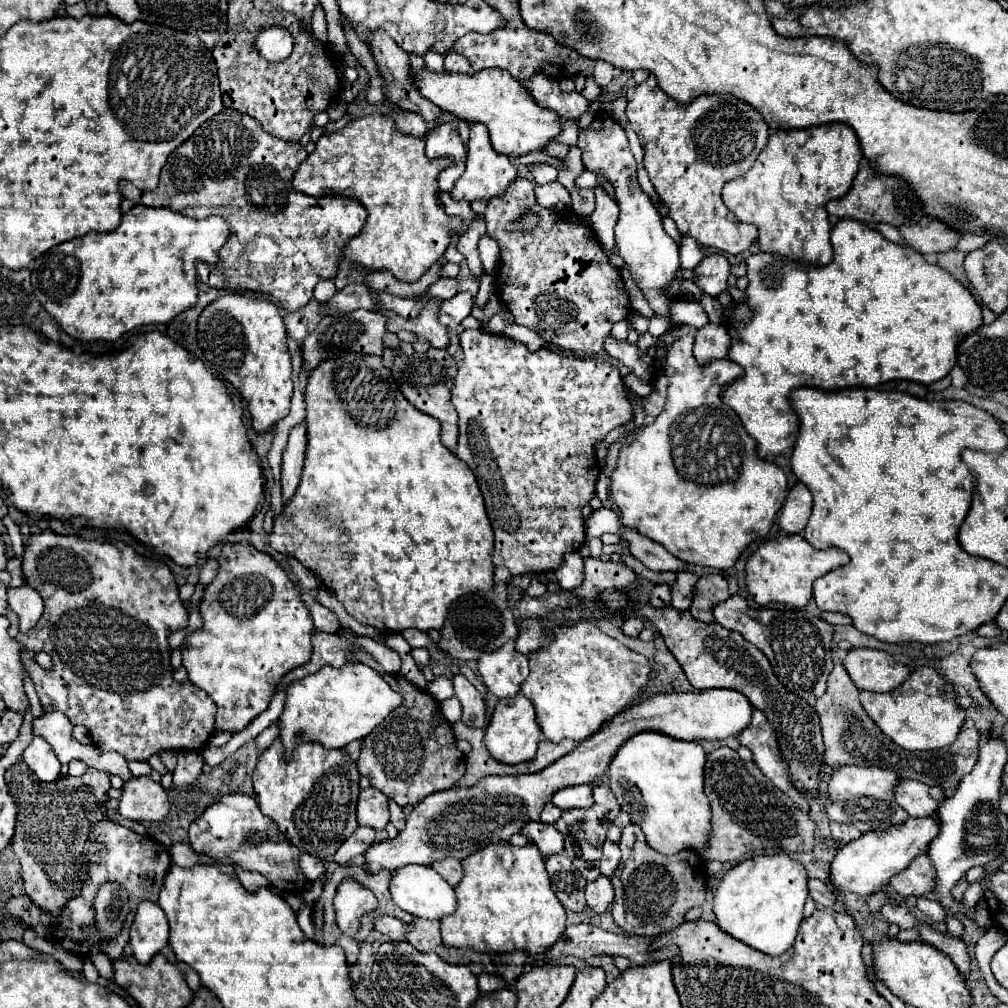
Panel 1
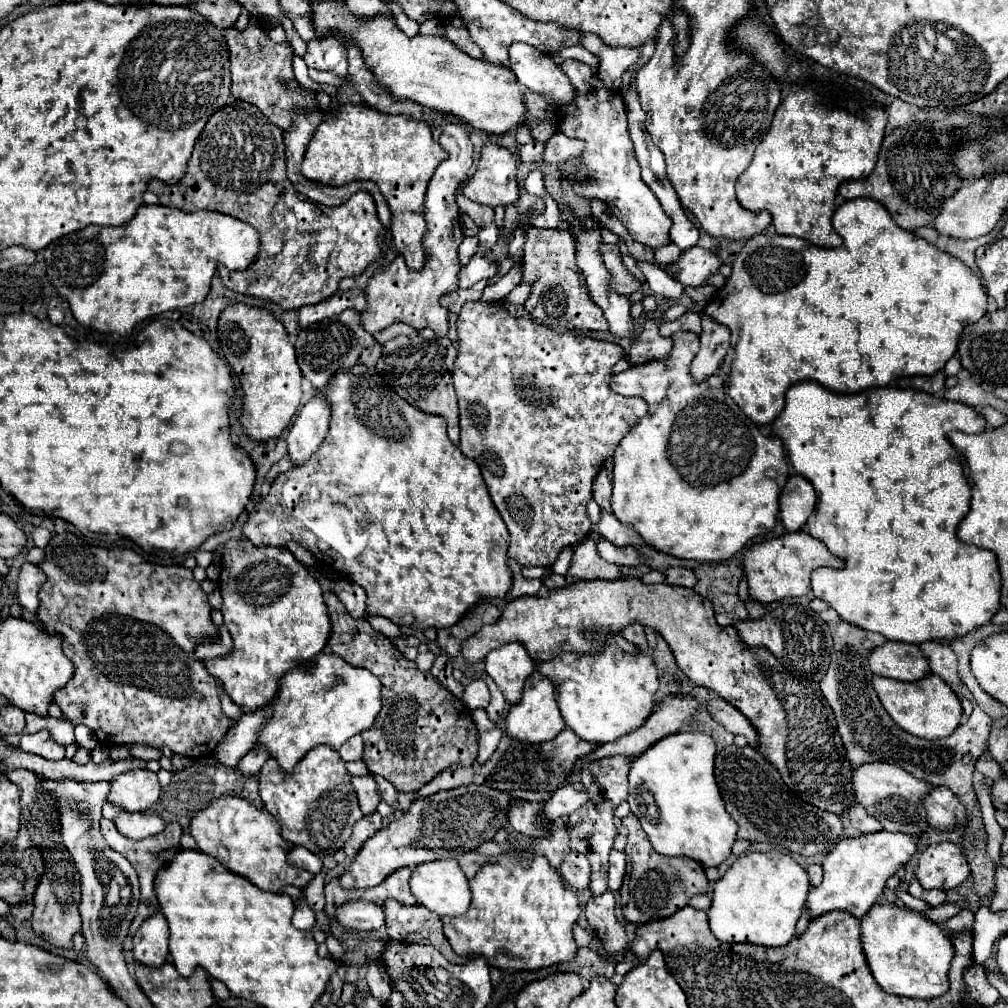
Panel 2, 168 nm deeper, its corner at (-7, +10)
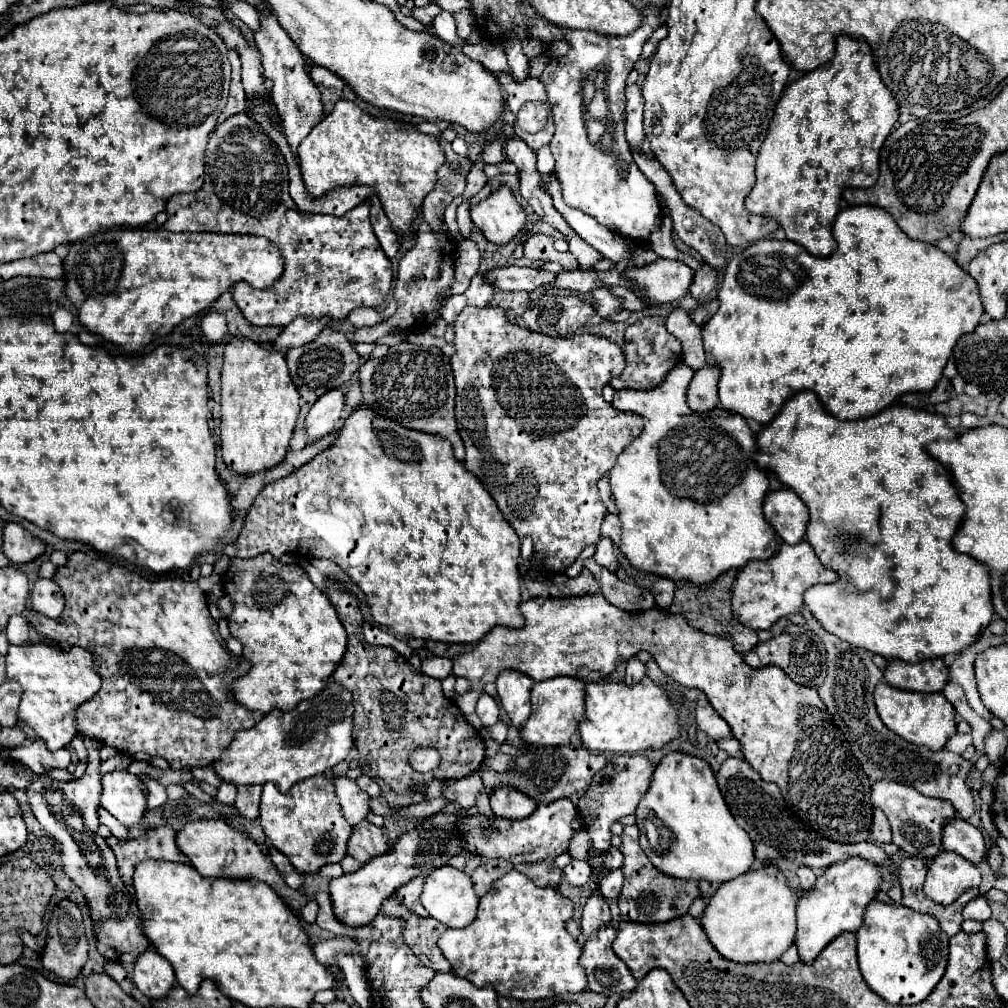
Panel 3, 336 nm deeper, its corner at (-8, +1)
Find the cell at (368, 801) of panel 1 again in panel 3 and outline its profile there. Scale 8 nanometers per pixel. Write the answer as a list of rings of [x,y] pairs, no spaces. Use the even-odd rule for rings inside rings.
[[[337,777],[335,789],[337,789],[337,797],[341,801],[341,809],[343,809],[345,819],[351,825],[361,823],[367,817],[367,813],[371,811],[369,809],[371,797],[363,789],[359,789],[355,781],[351,781],[347,777]]]

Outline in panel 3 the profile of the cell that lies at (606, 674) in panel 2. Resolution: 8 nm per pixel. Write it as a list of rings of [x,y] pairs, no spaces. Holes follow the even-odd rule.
[[[649,677],[639,685],[625,685],[625,681],[589,681],[585,683],[585,719],[577,725],[585,749],[591,753],[635,753],[643,749],[659,749],[671,739],[679,737],[677,711],[669,705],[667,695]]]

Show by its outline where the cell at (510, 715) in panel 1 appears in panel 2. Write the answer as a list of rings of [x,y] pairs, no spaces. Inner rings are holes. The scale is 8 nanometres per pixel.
[[[534,672],[524,686],[524,696],[520,704],[514,704],[506,716],[506,736],[516,740],[528,740],[528,742],[548,742],[554,740],[556,734],[564,730],[564,718],[560,714],[558,702],[556,702],[556,686],[540,672]]]

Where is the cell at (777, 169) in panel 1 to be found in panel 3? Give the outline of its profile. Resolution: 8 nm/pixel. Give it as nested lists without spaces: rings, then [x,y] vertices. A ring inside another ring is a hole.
[[[837,37],[835,59],[785,87],[769,133],[757,157],[757,183],[745,199],[745,209],[779,221],[789,241],[803,245],[811,255],[827,257],[835,247],[831,223],[839,211],[839,193],[845,187],[871,187],[879,177],[879,151],[897,121],[897,103],[875,67],[867,43]]]

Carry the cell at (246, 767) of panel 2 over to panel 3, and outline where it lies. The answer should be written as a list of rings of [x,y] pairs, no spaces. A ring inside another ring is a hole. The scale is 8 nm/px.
[[[245,785],[245,789],[237,789],[235,799],[237,811],[247,819],[255,819],[259,815],[259,795],[261,795],[259,785]]]

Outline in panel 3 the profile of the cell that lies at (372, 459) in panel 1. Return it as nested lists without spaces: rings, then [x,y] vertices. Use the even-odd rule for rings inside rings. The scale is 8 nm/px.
[[[359,405],[353,409],[345,419],[343,427],[337,431],[335,443],[315,455],[309,463],[301,465],[291,475],[265,485],[265,489],[255,497],[247,517],[245,527],[235,543],[229,543],[223,553],[229,557],[241,557],[249,559],[259,553],[271,553],[273,557],[281,557],[285,553],[301,555],[301,557],[313,557],[313,559],[331,559],[335,561],[349,577],[357,583],[357,587],[367,595],[373,621],[387,629],[389,633],[403,635],[403,637],[419,637],[419,639],[433,639],[443,643],[475,643],[483,639],[487,631],[491,631],[495,625],[505,627],[523,627],[525,619],[519,613],[517,605],[521,601],[519,595],[519,537],[517,533],[507,525],[505,517],[501,515],[499,507],[491,499],[491,495],[483,489],[481,481],[473,473],[469,473],[461,461],[453,457],[453,449],[445,437],[421,433],[415,429],[407,429],[401,423],[381,417],[375,413],[375,409],[369,409],[367,405]]]

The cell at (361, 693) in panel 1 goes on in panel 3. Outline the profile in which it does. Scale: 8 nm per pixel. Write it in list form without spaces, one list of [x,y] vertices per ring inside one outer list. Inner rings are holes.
[[[331,679],[319,695],[301,701],[293,711],[273,709],[253,729],[239,731],[213,767],[223,781],[233,781],[235,785],[263,785],[265,781],[273,781],[281,793],[287,793],[297,781],[325,773],[343,761],[353,741],[351,691]]]

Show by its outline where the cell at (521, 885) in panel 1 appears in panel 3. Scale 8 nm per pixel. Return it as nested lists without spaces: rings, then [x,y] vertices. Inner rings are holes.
[[[509,871],[491,885],[491,891],[485,893],[485,897],[479,899],[479,911],[475,921],[463,929],[447,929],[439,937],[439,947],[449,959],[455,975],[469,979],[477,987],[491,983],[499,995],[515,997],[521,1001],[535,1001],[549,999],[567,991],[577,993],[587,989],[587,977],[585,969],[581,969],[579,965],[579,957],[583,951],[565,927],[567,921],[573,917],[573,909],[573,901],[565,897],[559,889],[549,885],[537,887],[533,885],[533,881],[529,881],[529,877],[521,875],[519,871]]]

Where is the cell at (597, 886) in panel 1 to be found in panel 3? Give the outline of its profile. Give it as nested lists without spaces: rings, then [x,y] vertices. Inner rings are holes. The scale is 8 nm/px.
[[[611,923],[603,925],[583,947],[581,965],[587,971],[589,989],[595,993],[629,993],[637,987],[629,967],[613,953],[615,935],[617,929]]]

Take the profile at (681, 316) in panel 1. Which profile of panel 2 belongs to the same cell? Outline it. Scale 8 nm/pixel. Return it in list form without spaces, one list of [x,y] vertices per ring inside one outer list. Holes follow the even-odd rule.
[[[636,260],[636,266],[644,274],[644,278],[646,278],[652,292],[662,294],[664,298],[672,298],[672,300],[680,298],[680,294],[684,292],[682,284],[676,284],[676,280],[672,280],[662,268],[658,268],[650,262],[642,262],[642,260]]]

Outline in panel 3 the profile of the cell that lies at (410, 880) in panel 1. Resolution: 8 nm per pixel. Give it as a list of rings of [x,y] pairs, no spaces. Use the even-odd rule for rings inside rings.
[[[445,865],[445,867],[435,869],[429,877],[425,877],[425,885],[423,885],[423,893],[421,893],[421,905],[427,909],[427,913],[433,919],[437,919],[443,925],[453,927],[453,929],[467,927],[477,915],[477,903],[479,903],[479,899],[473,891],[471,879],[463,871],[459,871],[451,865]]]

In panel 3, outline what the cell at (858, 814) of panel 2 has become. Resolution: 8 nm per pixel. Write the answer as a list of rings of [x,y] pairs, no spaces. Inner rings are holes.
[[[879,809],[873,811],[873,825],[871,825],[871,835],[869,837],[877,843],[889,843],[891,841],[891,829],[889,829],[887,817]]]

